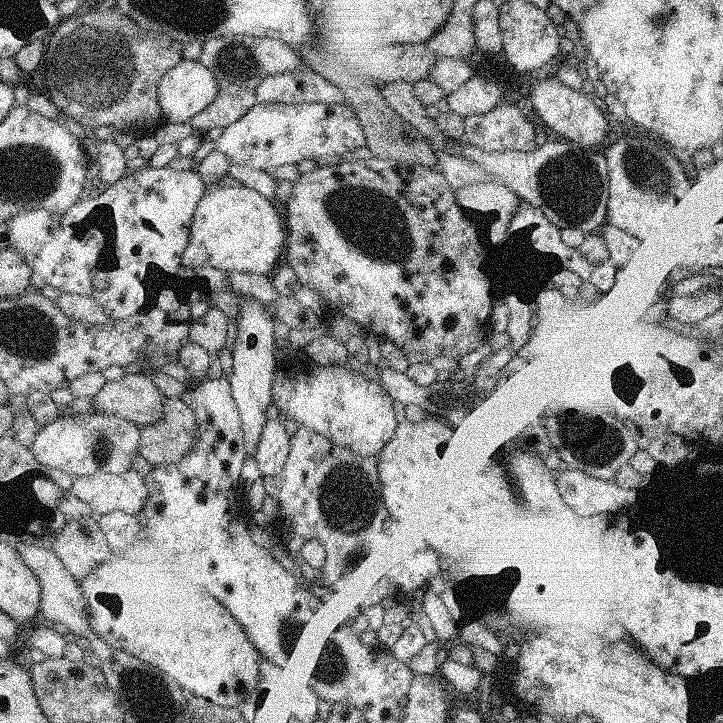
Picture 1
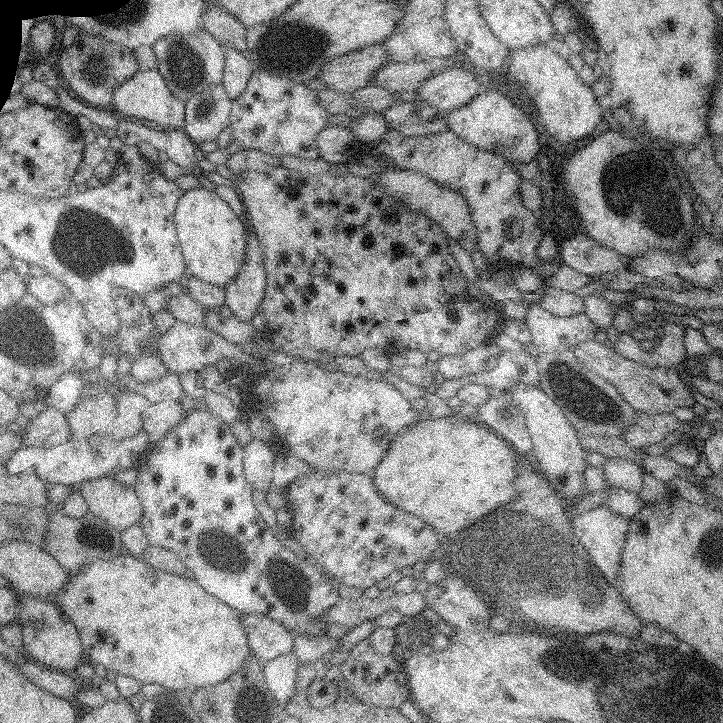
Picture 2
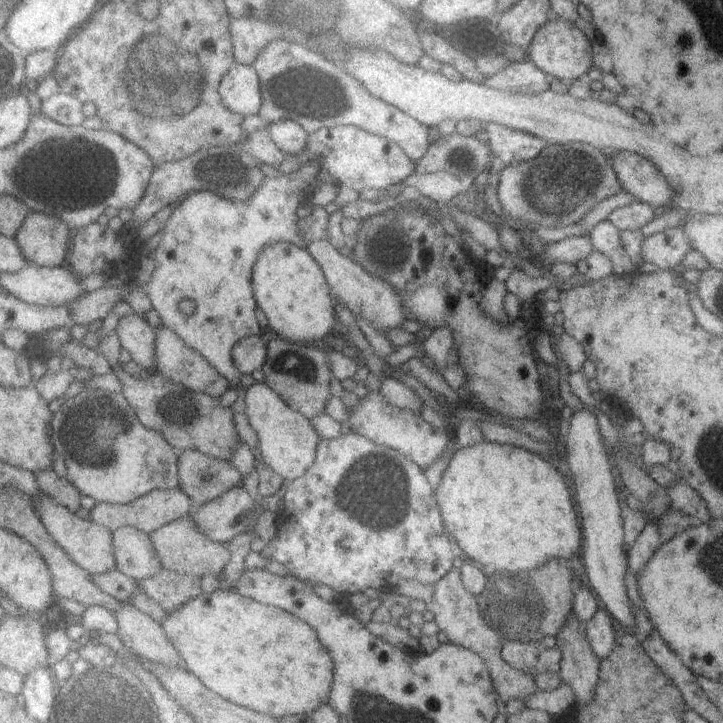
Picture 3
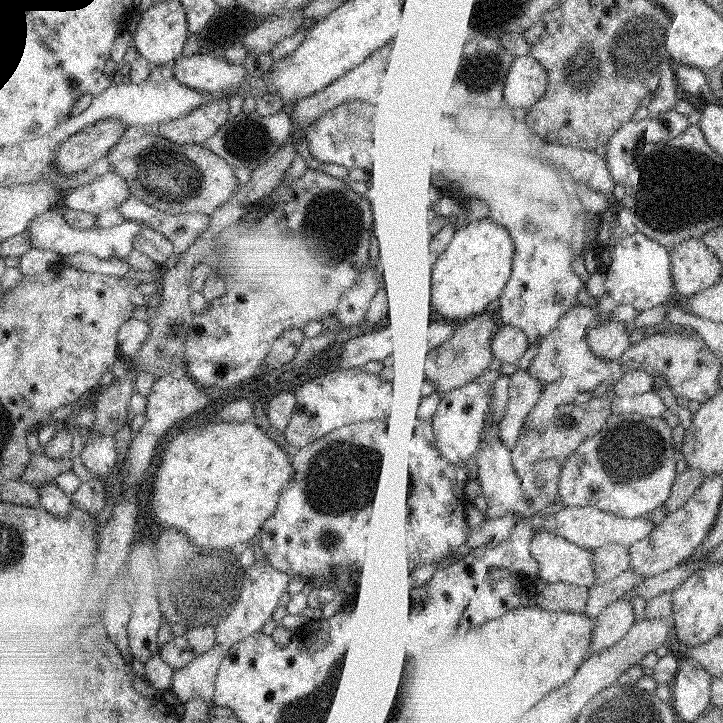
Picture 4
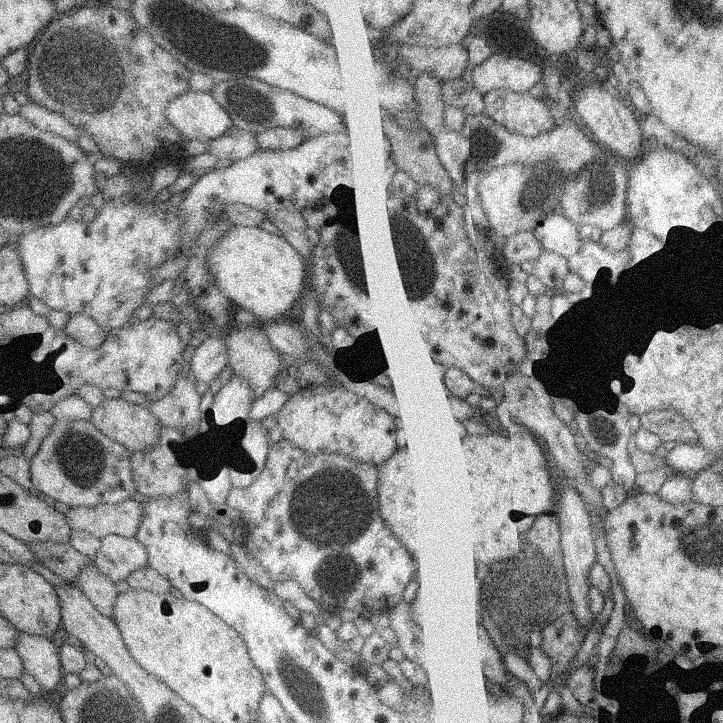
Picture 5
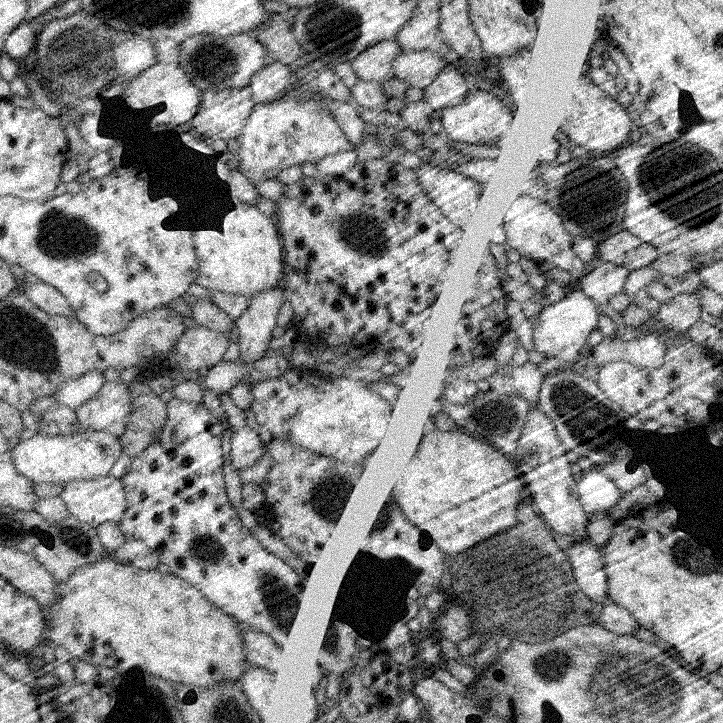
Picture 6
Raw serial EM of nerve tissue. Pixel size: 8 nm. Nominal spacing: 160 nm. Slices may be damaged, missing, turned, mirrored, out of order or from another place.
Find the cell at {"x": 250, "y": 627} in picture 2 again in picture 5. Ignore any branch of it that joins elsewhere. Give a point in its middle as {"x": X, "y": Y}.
{"x": 272, "y": 715}

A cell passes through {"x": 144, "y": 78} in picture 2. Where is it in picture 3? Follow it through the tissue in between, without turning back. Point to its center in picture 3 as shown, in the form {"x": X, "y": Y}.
{"x": 241, "y": 89}

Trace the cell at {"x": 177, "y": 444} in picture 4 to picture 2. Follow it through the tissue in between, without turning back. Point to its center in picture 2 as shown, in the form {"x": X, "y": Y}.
{"x": 442, "y": 467}

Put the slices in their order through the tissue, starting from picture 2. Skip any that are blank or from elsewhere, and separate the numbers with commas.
2, 6, 1, 5, 4, 3

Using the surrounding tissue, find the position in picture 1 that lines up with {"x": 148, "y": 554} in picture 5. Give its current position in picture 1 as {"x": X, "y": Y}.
{"x": 160, "y": 534}

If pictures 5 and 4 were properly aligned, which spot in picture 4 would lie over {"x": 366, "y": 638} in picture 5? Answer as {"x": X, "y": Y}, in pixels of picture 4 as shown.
{"x": 305, "y": 601}

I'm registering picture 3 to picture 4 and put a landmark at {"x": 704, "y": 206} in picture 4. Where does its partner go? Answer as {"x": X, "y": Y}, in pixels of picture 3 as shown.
{"x": 26, "y": 189}

